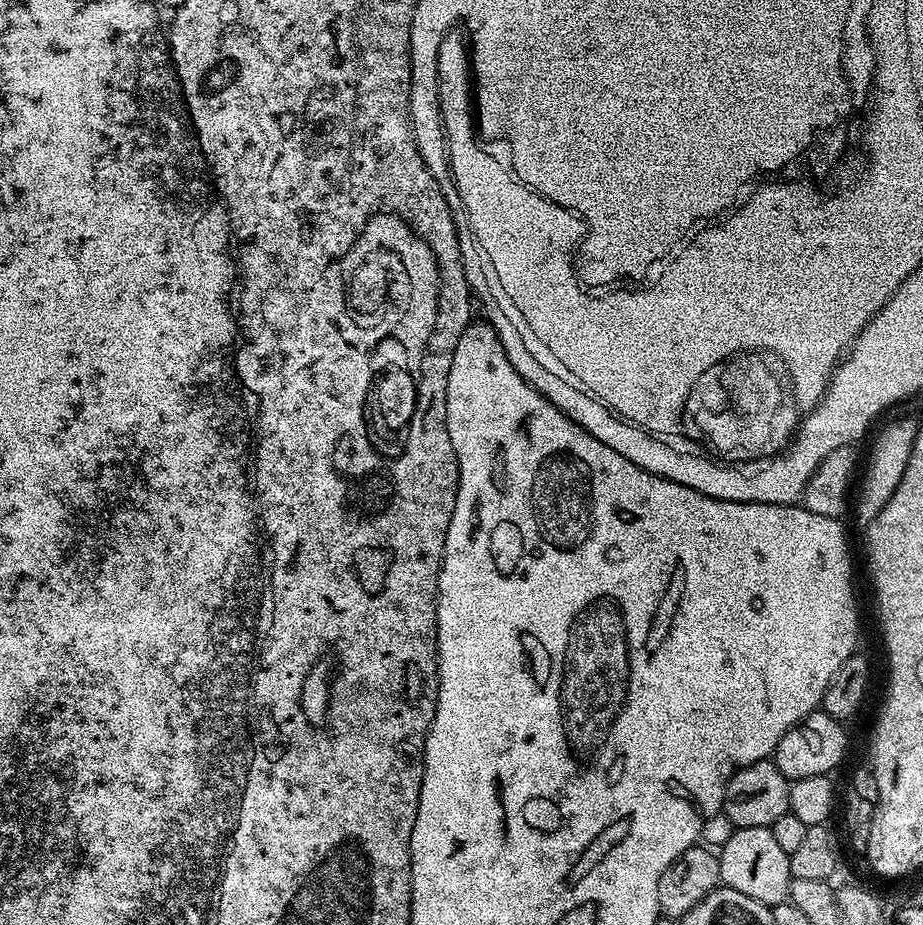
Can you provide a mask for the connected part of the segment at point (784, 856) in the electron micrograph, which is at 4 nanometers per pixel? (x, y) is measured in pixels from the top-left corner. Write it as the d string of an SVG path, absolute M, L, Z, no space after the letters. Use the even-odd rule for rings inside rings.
M737 828L730 834L730 842L718 849L720 858L720 879L723 887L738 890L746 898L754 898L769 906L788 900L792 871L788 861L789 853L778 846L771 828Z

